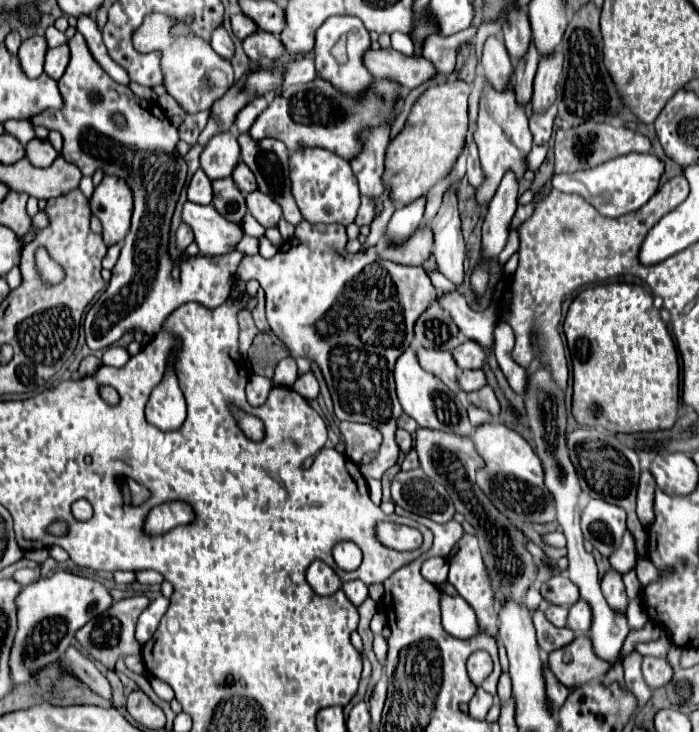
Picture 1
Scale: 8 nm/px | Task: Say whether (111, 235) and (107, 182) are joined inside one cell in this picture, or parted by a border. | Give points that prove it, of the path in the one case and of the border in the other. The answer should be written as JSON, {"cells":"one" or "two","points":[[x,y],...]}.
{"cells":"one","points":[[117,208]]}

